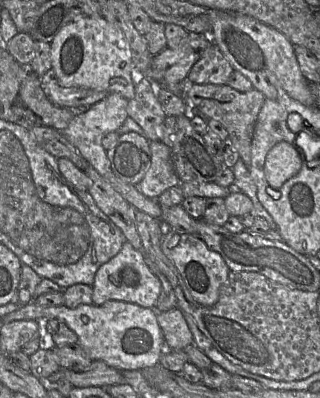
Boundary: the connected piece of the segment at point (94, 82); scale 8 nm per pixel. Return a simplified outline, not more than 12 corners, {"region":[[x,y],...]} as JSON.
{"region":[[103,17],[66,24],[51,42],[53,76],[134,98],[121,29]]}

